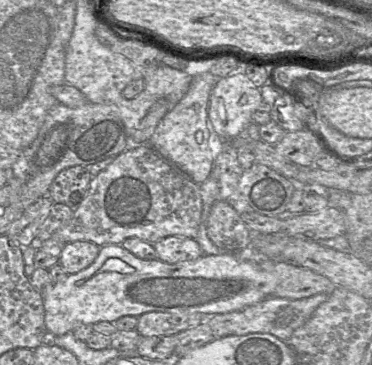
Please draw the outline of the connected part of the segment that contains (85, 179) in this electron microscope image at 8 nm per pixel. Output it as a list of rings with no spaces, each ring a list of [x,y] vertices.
[[[85,166],[66,168],[54,178],[47,196],[54,203],[61,203],[75,210],[86,194],[93,177]]]

